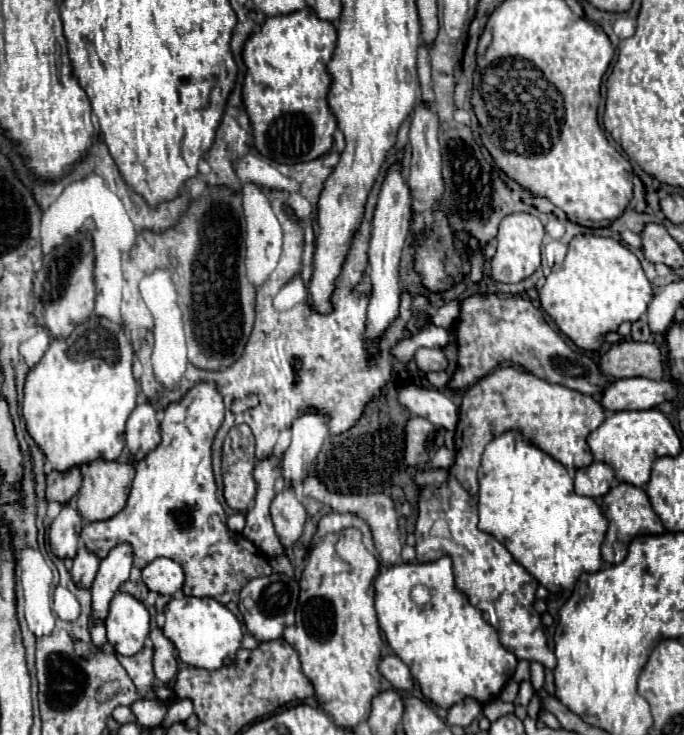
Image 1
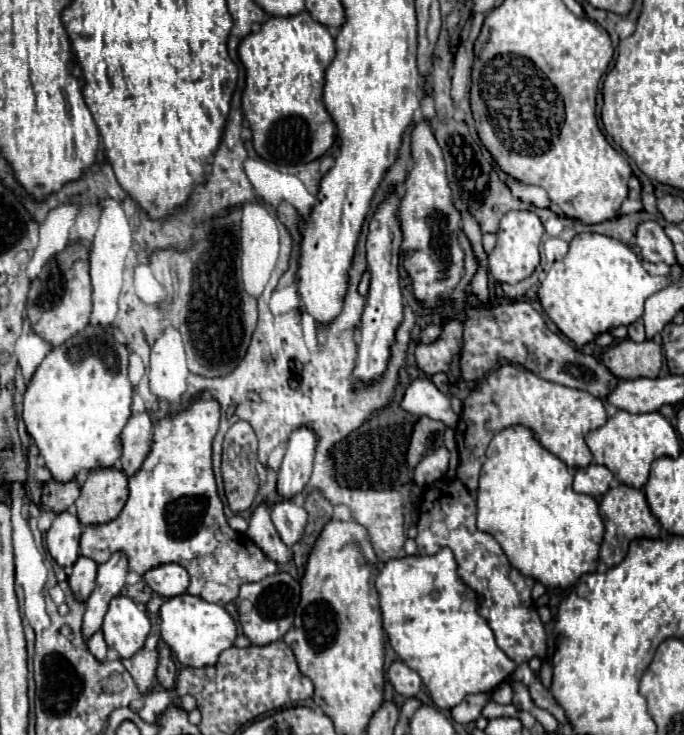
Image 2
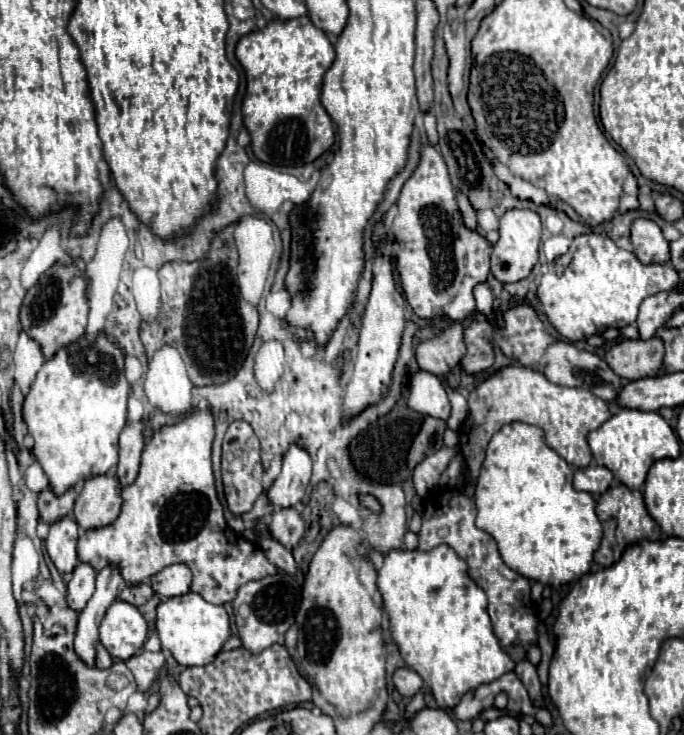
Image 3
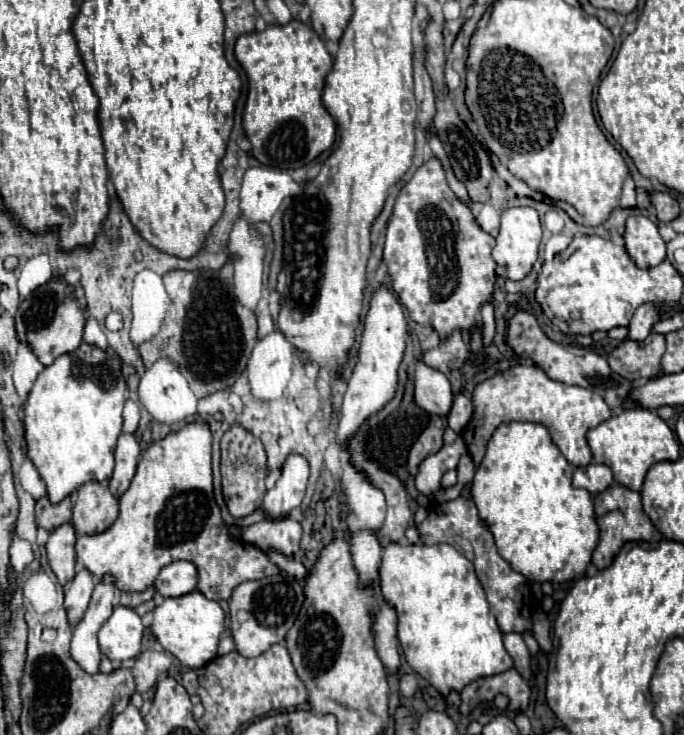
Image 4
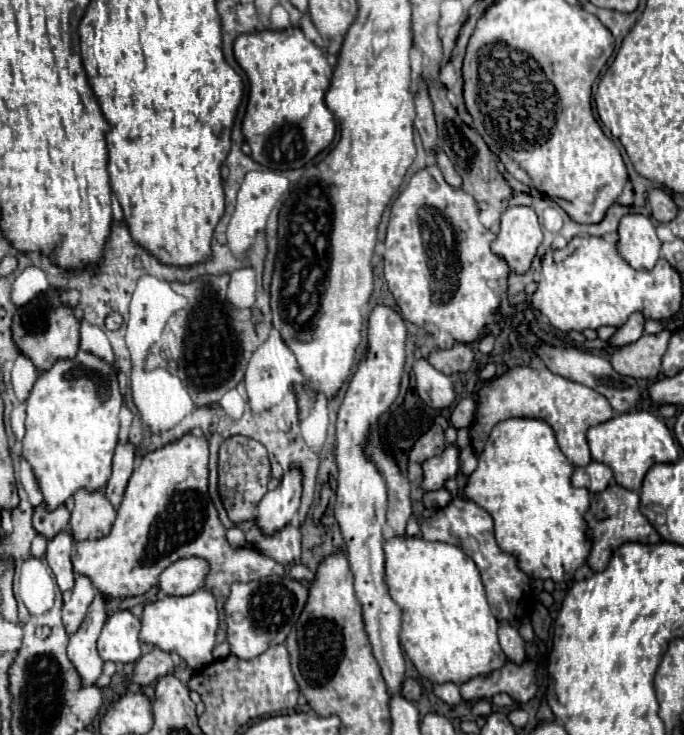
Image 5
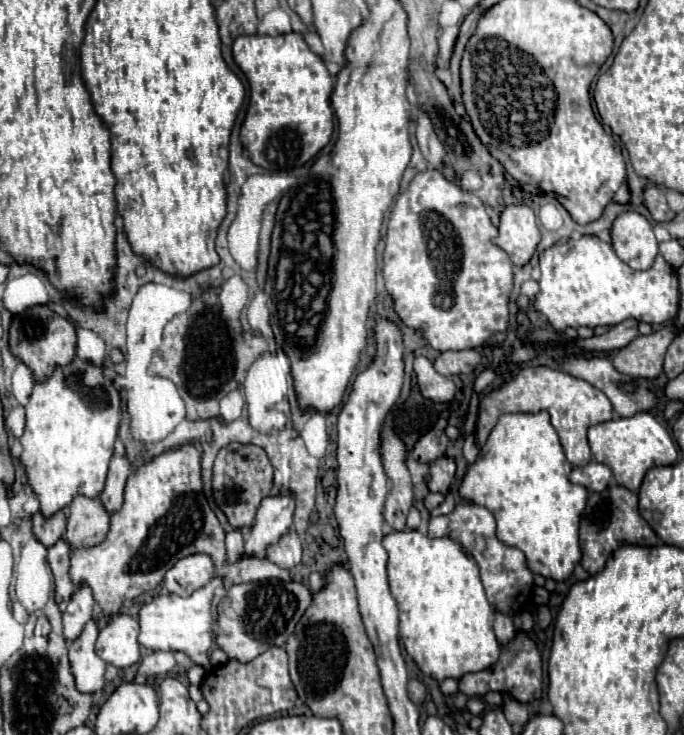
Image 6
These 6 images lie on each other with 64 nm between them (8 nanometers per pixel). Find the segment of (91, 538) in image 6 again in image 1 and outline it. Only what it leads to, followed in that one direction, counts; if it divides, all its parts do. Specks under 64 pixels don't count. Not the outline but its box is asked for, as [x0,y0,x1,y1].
[78,460,134,522]

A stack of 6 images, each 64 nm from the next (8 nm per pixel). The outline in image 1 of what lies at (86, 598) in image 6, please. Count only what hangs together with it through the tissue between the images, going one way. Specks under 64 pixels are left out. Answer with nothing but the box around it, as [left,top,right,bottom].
[72,546,100,588]

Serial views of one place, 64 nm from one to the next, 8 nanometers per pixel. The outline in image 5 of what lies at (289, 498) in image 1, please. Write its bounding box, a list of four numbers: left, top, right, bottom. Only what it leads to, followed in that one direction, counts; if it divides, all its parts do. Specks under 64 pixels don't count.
[246,524,300,566]

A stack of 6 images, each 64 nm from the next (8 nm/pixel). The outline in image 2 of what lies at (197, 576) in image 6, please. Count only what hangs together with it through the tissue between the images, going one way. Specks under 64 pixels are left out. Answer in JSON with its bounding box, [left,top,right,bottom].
[144,564,190,598]

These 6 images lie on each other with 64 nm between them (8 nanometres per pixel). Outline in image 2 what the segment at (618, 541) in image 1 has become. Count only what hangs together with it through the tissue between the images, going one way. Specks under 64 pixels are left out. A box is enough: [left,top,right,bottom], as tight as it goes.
[598,484,662,566]

